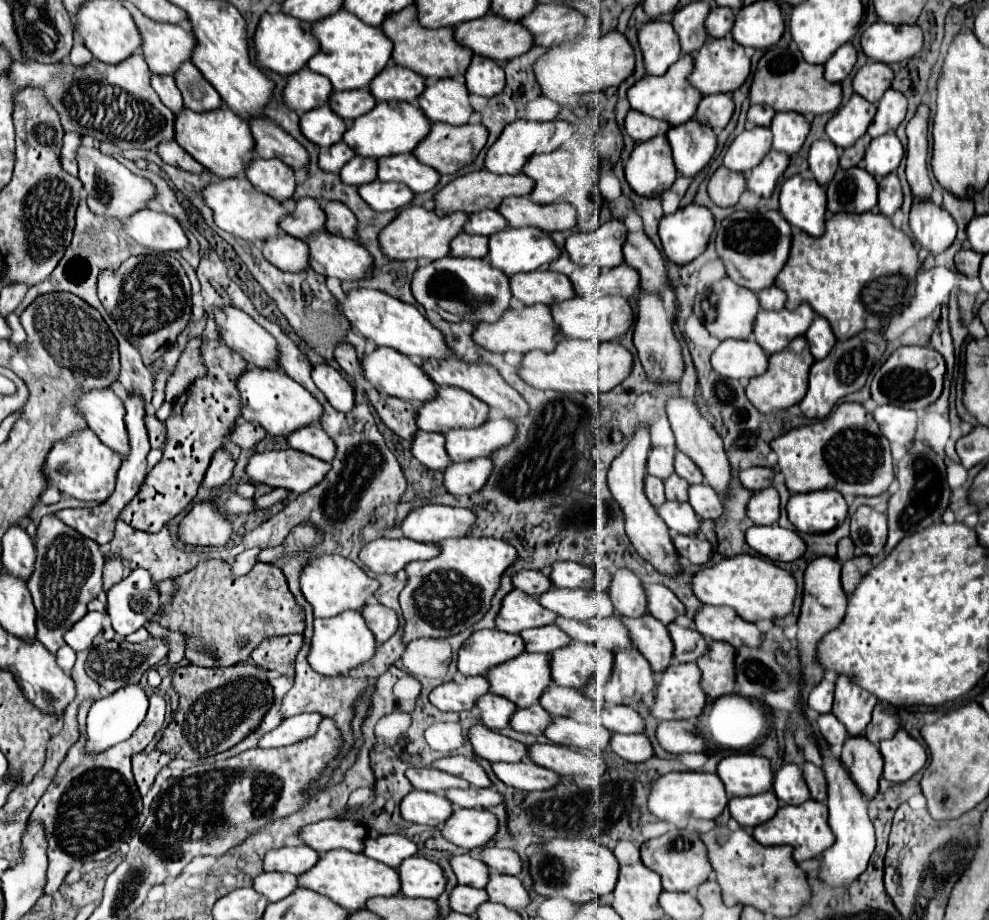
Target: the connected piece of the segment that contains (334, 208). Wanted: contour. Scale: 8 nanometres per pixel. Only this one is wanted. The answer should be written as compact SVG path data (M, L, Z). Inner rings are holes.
M322 202L326 214L326 230L356 240L356 216L342 202Z

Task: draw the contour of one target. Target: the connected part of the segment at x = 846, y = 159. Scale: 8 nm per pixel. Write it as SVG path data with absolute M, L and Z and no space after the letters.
M864 134L864 138L858 138L858 140L856 140L856 144L852 144L852 146L848 146L848 148L844 148L844 152L842 152L842 156L840 156L840 168L848 170L848 168L852 168L852 166L860 164L860 162L862 162L862 158L864 158L866 146L870 144L870 140L872 140L872 138L870 138L868 134Z

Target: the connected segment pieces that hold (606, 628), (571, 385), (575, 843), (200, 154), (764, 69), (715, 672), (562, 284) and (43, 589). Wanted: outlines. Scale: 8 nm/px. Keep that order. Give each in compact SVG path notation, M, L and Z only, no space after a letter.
M616 616L608 618L590 618L590 620L568 620L568 618L556 618L554 622L564 630L572 640L576 642L588 642L588 644L598 644L608 648L610 652L616 652L620 648L630 646L630 638L626 628Z
M560 340L556 350L546 354L532 350L524 356L518 370L520 378L538 390L556 390L556 392L592 392L602 394L618 386L628 378L632 370L632 354L620 342L592 342L592 340Z
M550 838L540 844L540 852L528 856L528 870L534 892L546 898L566 898L574 904L586 904L610 894L618 880L616 856L594 838Z
M218 108L210 112L194 112L180 110L174 122L174 140L204 168L208 168L218 178L232 178L242 172L248 162L254 158L254 140L250 134L250 126L244 118L234 114L230 108Z
M772 46L760 58L750 86L750 106L748 122L754 126L770 126L776 112L798 112L798 114L830 114L840 108L842 88L840 84L830 84L824 80L824 66L814 66L804 62L796 48Z
M710 642L696 664L702 672L700 688L708 698L716 700L734 692L734 648L728 642Z
M536 270L520 272L510 278L510 292L520 302L528 304L552 304L574 296L572 282L558 272Z
M44 516L32 540L36 546L36 566L32 578L28 580L28 590L34 598L34 608L38 612L36 638L50 652L58 652L58 648L66 644L62 638L64 632L88 612L86 604L102 590L104 554L100 552L100 546L96 542L78 534L56 516Z

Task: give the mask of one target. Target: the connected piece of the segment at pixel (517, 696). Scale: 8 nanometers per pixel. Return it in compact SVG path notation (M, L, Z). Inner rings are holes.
M524 652L512 662L502 662L488 670L490 692L508 698L518 708L528 708L552 682L548 654Z

